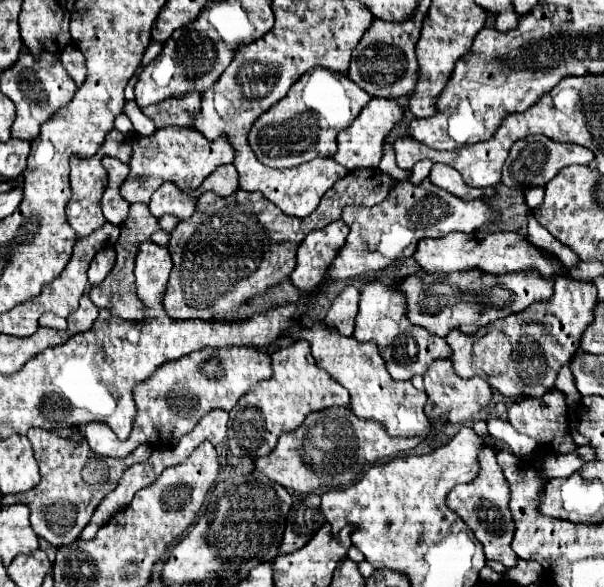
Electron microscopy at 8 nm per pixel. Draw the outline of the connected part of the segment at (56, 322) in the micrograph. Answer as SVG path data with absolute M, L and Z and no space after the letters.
M43 315L41 317L41 323L39 323L41 327L53 327L53 329L65 329L67 327L67 319L61 319L61 317L57 317L57 315Z

